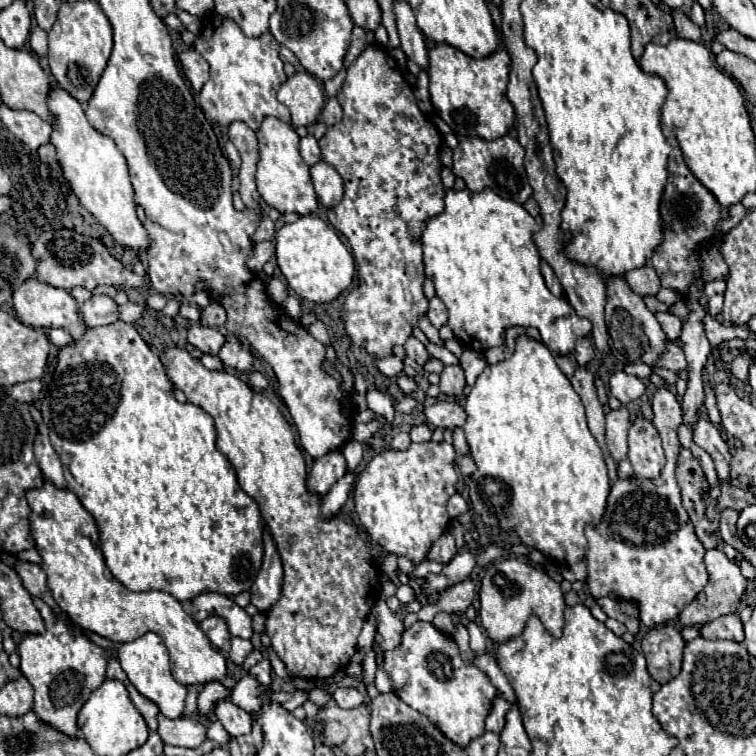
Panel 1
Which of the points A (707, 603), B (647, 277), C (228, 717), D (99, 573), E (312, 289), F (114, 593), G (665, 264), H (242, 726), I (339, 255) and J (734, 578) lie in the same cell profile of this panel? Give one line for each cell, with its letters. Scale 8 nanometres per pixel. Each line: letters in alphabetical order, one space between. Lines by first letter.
A J
B
C H
D F
E I
G

